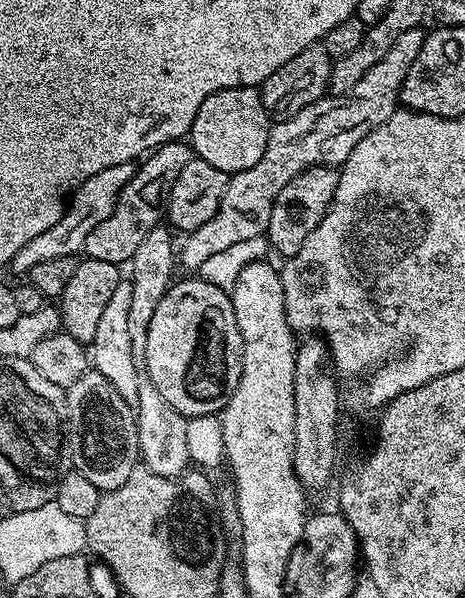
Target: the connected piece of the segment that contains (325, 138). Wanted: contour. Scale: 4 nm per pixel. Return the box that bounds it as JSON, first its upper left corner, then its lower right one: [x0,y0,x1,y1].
[180,27,427,271]

